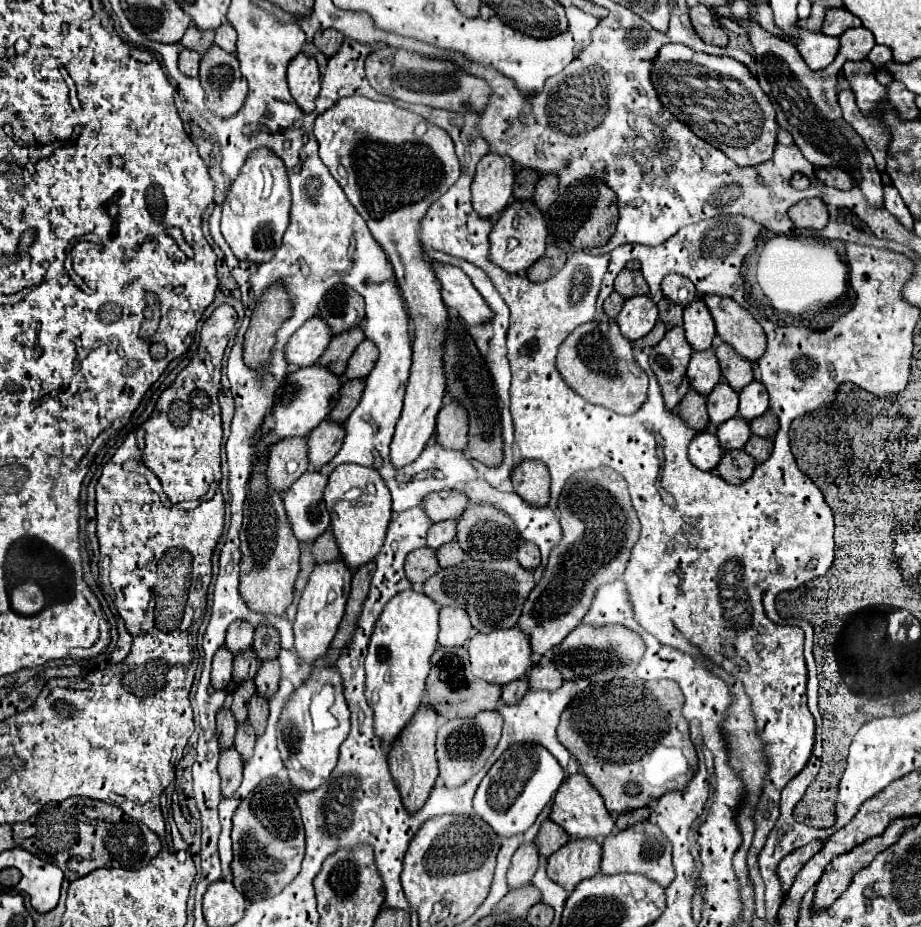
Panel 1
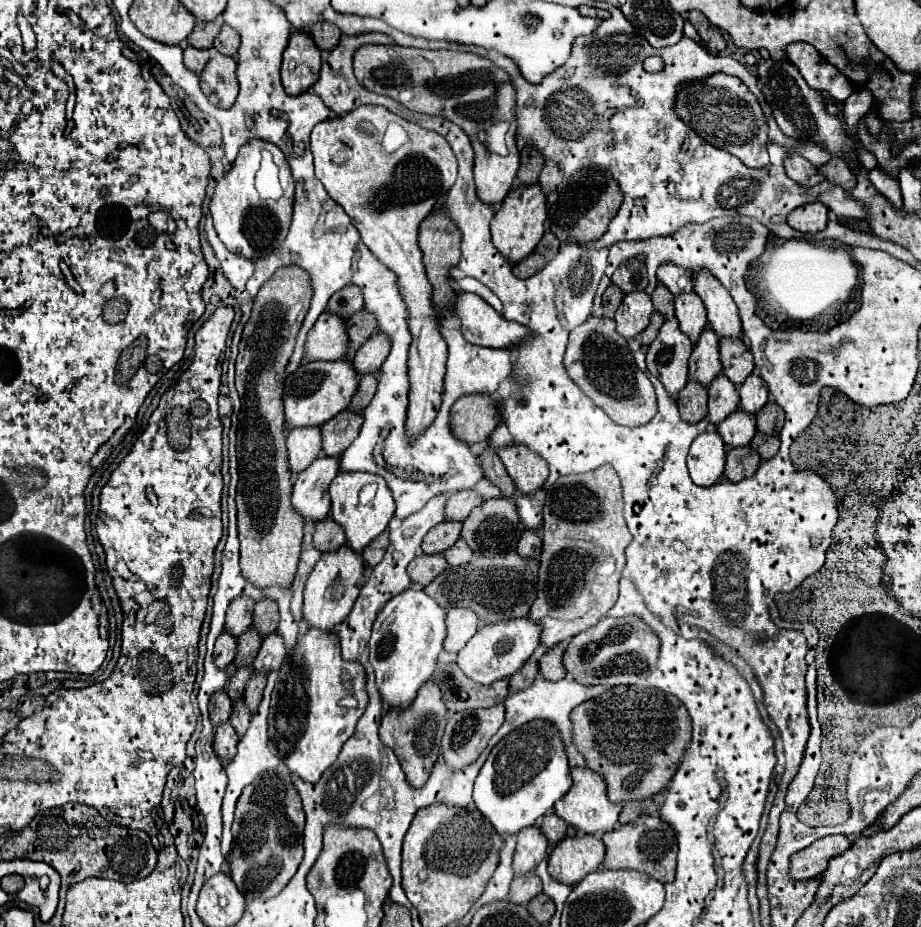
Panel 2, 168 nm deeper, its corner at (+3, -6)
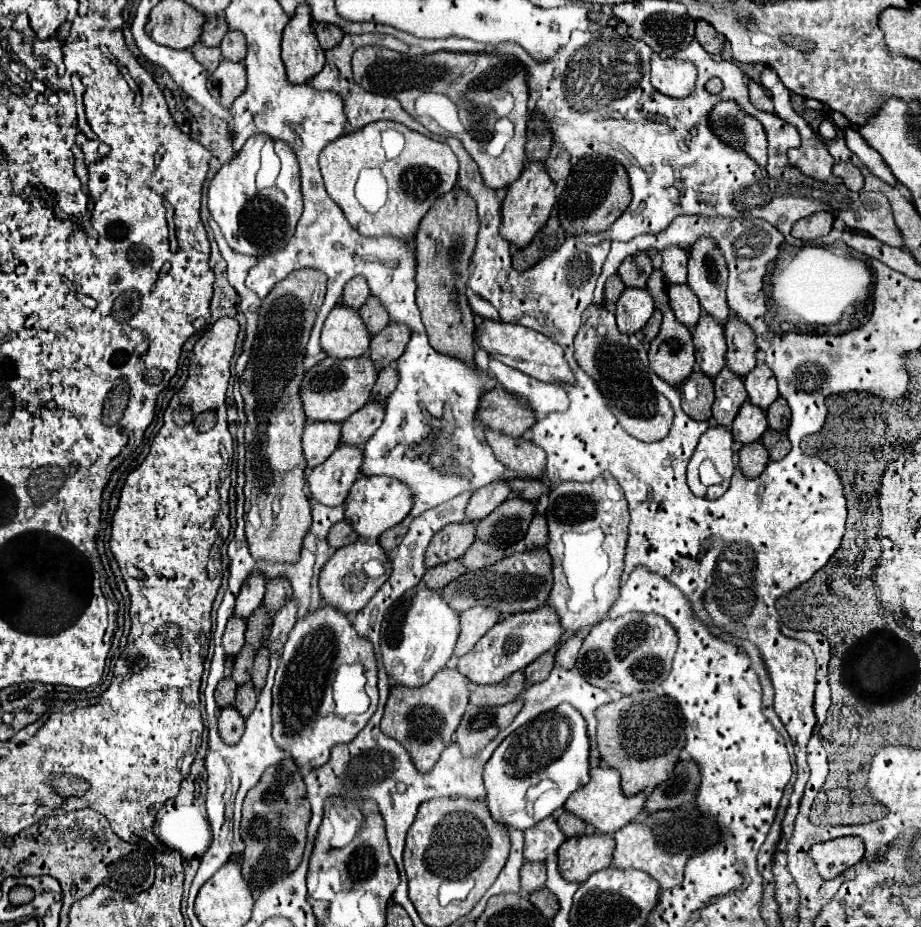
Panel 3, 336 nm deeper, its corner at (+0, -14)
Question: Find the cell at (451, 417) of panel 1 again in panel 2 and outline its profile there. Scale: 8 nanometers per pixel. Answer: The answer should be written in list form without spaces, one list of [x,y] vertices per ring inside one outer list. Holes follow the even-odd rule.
[[[487,395],[461,397],[451,407],[453,435],[467,445],[485,441],[491,435],[493,427],[497,427],[497,415],[493,415],[493,411],[497,409]]]

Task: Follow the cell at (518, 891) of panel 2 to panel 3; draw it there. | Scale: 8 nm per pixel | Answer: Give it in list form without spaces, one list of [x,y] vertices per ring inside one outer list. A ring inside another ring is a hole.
[[[524,861],[520,877],[522,877],[522,891],[532,893],[532,891],[544,887],[544,883],[546,883],[546,865]]]

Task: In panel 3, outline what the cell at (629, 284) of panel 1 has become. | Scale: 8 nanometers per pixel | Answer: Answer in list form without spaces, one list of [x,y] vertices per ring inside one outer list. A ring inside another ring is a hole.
[[[642,251],[626,257],[618,267],[618,275],[622,277],[626,287],[644,289],[650,273],[652,273],[652,261],[650,261],[648,253],[642,253]]]

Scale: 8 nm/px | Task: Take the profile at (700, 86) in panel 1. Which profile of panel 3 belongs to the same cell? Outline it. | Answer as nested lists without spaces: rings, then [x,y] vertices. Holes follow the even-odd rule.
[[[720,101],[710,115],[710,127],[722,141],[728,141],[730,147],[748,153],[758,165],[766,165],[766,133],[762,125],[740,111],[736,103]]]

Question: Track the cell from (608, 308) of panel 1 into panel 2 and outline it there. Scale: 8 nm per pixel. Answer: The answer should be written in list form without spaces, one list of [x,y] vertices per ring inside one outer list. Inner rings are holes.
[[[609,285],[607,291],[603,293],[603,309],[605,309],[605,313],[609,313],[609,315],[615,313],[617,307],[621,305],[621,301],[623,301],[621,289],[615,287],[615,285]]]

